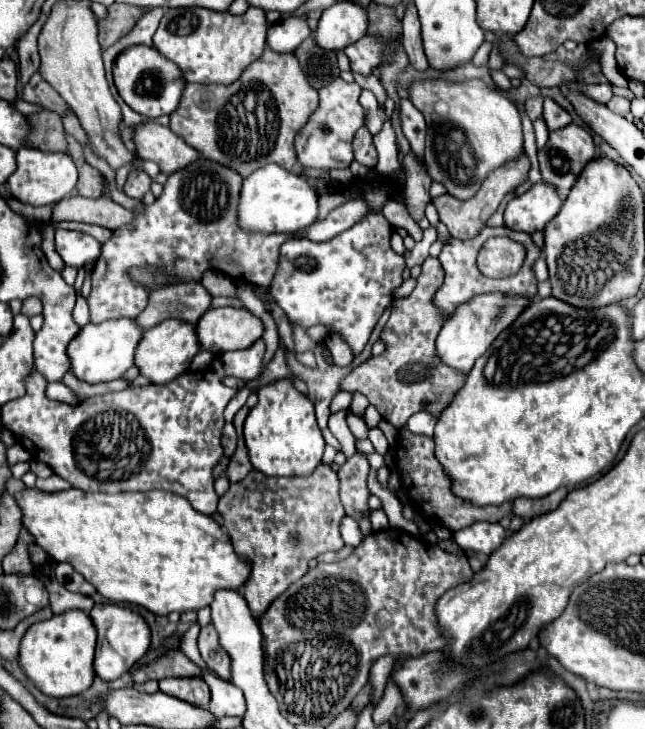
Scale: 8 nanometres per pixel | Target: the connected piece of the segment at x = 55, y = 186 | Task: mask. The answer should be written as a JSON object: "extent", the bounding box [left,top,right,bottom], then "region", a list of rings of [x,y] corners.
{"extent":[7,147,77,205],"region":[[[25,147],[17,151],[17,169],[7,179],[7,187],[15,199],[29,205],[53,205],[67,197],[77,185],[77,167],[73,159],[65,153],[43,153],[35,147]]]}

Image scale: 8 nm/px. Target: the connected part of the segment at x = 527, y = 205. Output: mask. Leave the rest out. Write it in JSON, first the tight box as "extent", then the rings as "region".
{"extent":[505,183,563,233],"region":[[[535,183],[527,193],[509,201],[505,209],[505,223],[511,229],[533,233],[543,229],[551,217],[555,217],[561,209],[563,201],[555,189],[555,185]]]}

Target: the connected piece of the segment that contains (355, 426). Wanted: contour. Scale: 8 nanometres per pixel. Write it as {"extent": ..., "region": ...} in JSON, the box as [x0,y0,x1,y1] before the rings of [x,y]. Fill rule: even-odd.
{"extent":[347,413,369,439],"region":[[[349,413],[349,415],[347,415],[347,425],[349,425],[349,429],[355,438],[365,439],[368,437],[369,427],[367,427],[365,421],[363,419],[359,419],[357,415]]]}

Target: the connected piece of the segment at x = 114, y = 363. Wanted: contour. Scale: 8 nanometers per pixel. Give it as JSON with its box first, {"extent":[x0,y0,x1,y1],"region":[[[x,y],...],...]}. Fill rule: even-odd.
{"extent":[67,319,143,383],"region":[[[113,319],[99,325],[85,325],[75,341],[67,347],[67,357],[71,357],[71,373],[85,383],[103,383],[119,379],[133,365],[133,351],[143,335],[143,329],[135,325],[133,319]]]}

